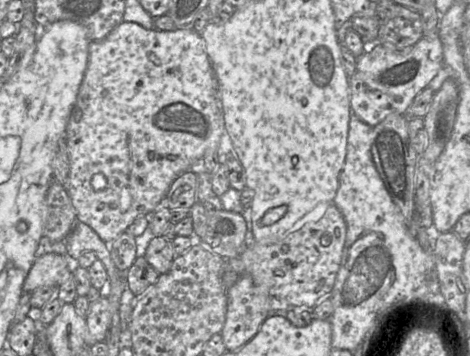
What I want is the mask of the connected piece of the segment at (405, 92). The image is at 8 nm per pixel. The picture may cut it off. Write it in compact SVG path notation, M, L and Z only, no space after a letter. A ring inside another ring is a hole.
M438 32L423 36L410 49L397 50L392 46L372 43L366 51L357 58L356 71L349 77L349 96L351 111L363 122L374 127L391 114L406 115L413 99L424 88L428 87L432 79L443 68L443 45Z

